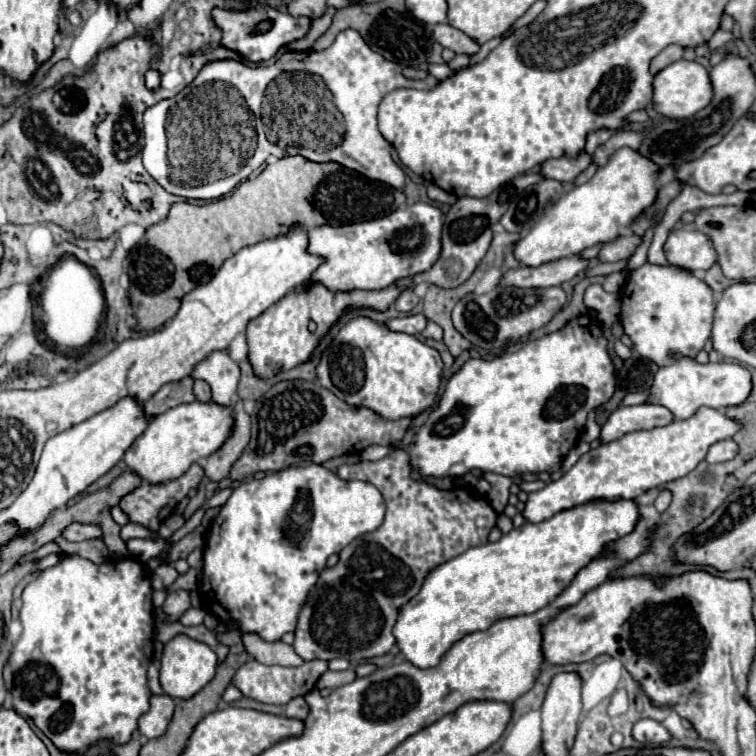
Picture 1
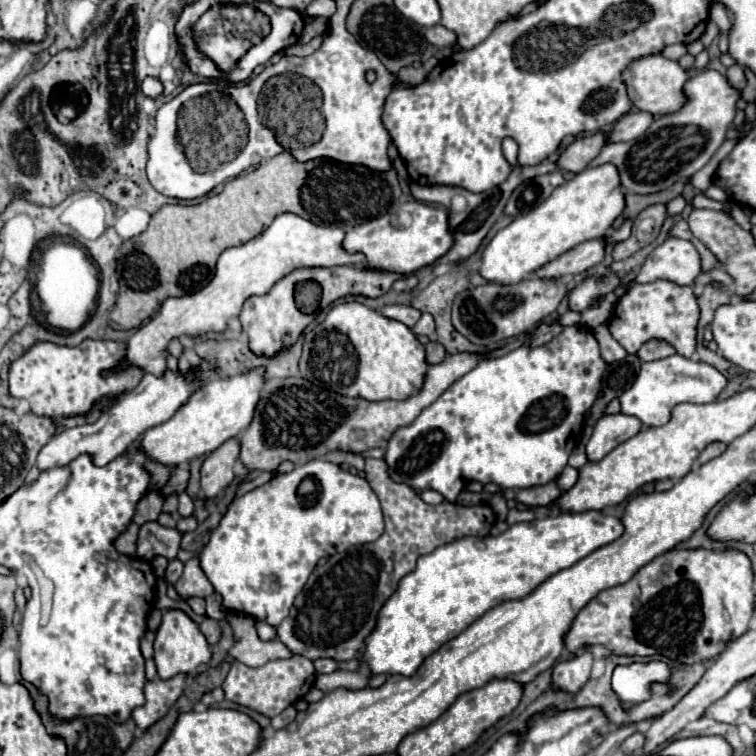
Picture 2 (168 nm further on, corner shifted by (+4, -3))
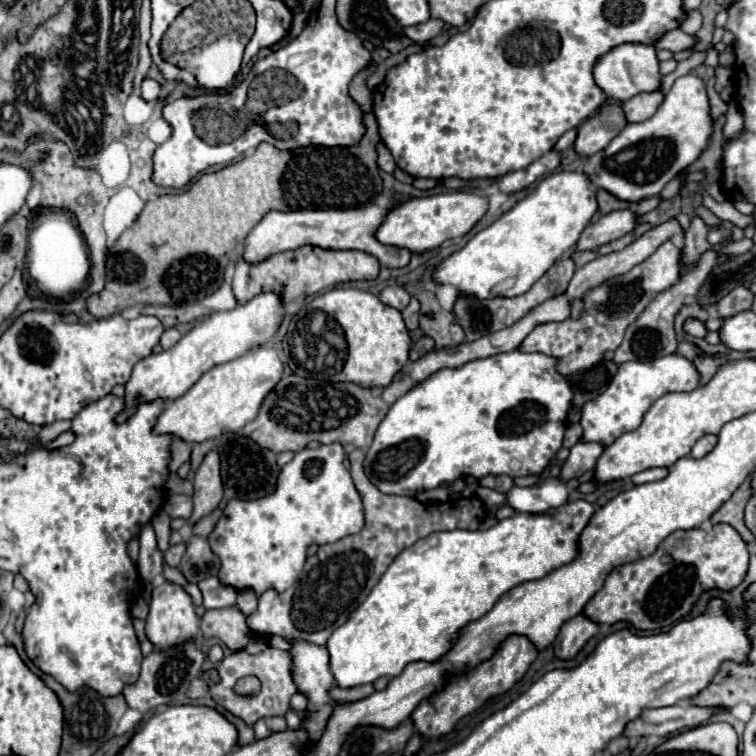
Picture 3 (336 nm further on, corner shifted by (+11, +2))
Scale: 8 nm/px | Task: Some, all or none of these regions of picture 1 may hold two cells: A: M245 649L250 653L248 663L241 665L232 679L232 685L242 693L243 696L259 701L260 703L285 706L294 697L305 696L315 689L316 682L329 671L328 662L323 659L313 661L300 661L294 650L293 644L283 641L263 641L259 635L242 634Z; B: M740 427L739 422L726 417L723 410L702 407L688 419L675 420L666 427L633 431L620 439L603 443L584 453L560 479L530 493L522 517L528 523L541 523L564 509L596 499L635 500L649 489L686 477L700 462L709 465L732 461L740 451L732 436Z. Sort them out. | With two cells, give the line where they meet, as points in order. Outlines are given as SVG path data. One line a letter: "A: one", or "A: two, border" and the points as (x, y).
A: two, border (251, 658), (255, 658), (265, 664), (278, 664), (282, 666), (295, 666), (298, 662)
B: two, border (731, 438), (718, 440), (707, 451), (704, 460)

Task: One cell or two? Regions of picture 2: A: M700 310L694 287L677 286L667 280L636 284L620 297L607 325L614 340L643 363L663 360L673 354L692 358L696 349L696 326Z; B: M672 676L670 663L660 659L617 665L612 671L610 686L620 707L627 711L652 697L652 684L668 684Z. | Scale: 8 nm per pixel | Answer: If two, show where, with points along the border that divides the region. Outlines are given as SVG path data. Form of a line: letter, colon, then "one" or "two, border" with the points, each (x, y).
A: two, border (677, 352), (665, 339), (652, 338), (645, 342), (636, 354)
B: one

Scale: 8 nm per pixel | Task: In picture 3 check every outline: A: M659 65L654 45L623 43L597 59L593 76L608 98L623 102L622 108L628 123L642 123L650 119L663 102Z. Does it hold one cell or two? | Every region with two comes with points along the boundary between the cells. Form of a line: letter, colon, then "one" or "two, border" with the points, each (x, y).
A: two, border (659, 90), (635, 94), (623, 102)

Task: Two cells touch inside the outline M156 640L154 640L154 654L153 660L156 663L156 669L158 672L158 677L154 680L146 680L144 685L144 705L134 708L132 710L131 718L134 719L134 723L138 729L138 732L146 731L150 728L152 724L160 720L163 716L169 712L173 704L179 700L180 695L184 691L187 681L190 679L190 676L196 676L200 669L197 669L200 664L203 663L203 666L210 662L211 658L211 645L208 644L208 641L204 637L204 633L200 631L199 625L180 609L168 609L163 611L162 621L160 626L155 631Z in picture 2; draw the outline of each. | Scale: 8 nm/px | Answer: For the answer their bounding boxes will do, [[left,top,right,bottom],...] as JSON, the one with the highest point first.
[[153,609,211,680],[131,673,190,732]]

